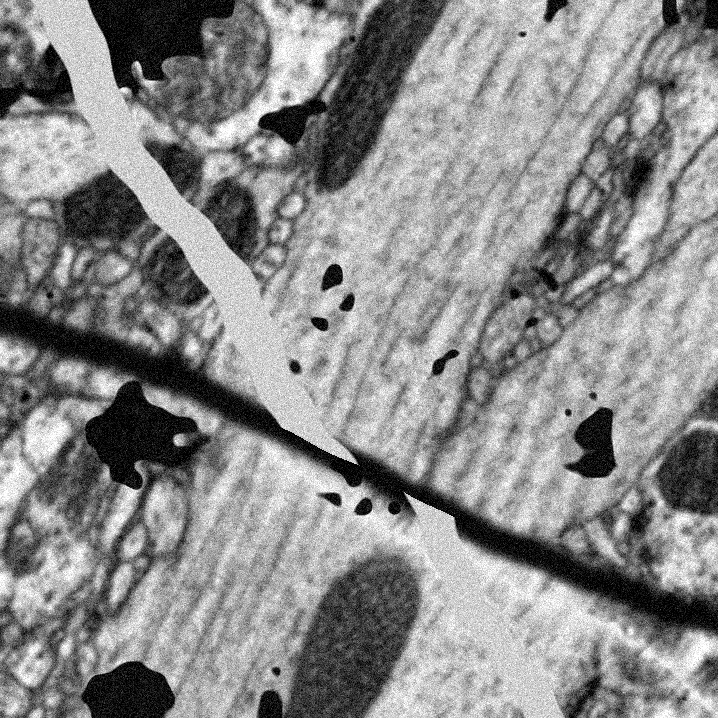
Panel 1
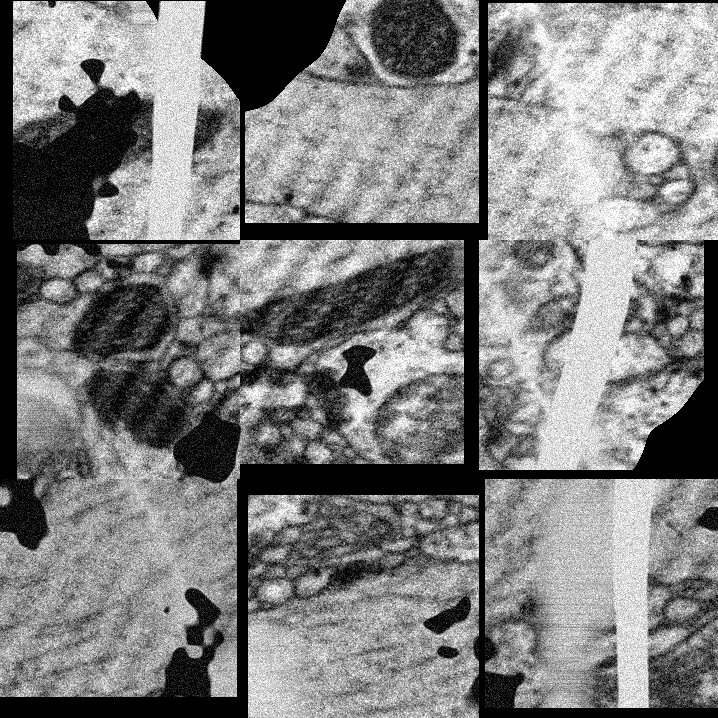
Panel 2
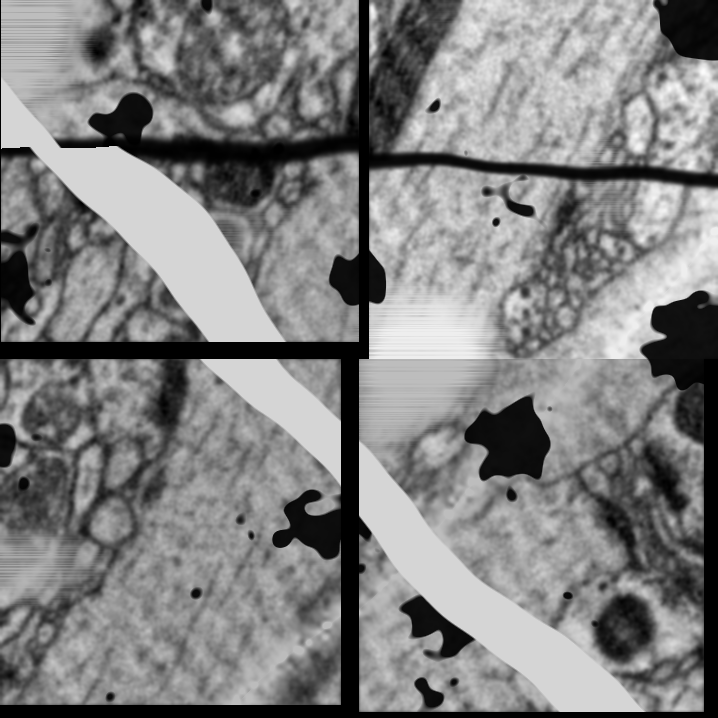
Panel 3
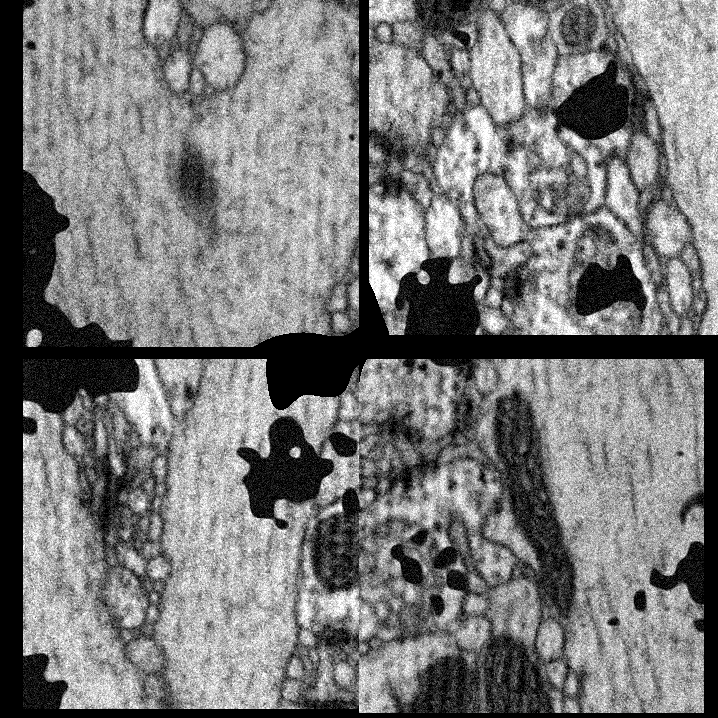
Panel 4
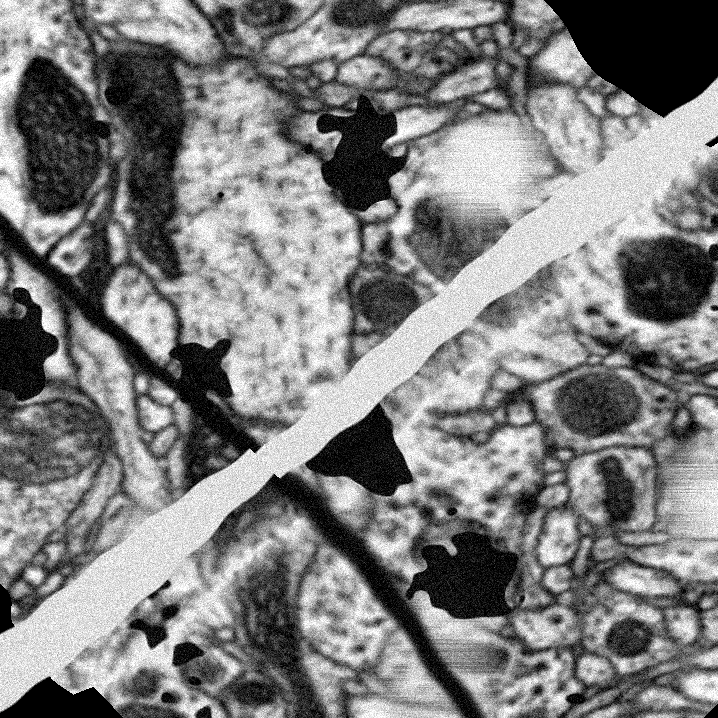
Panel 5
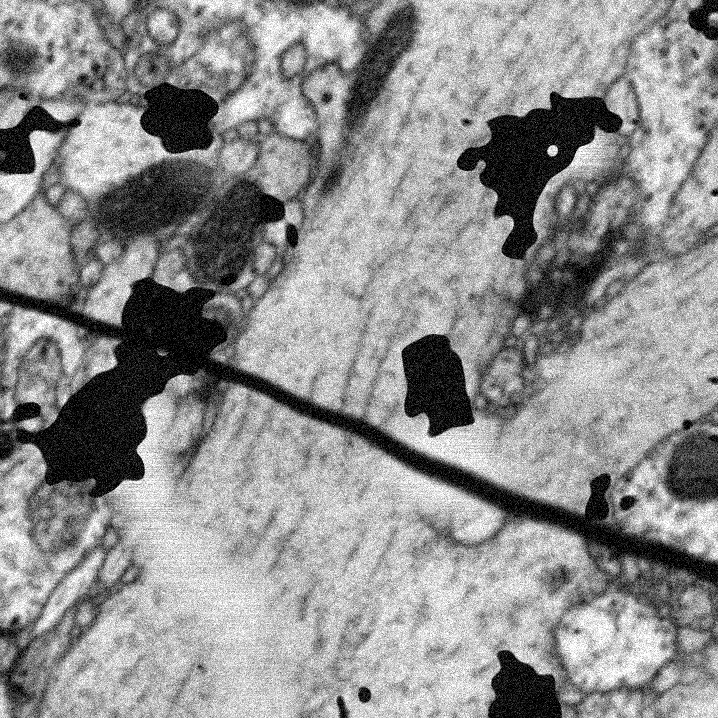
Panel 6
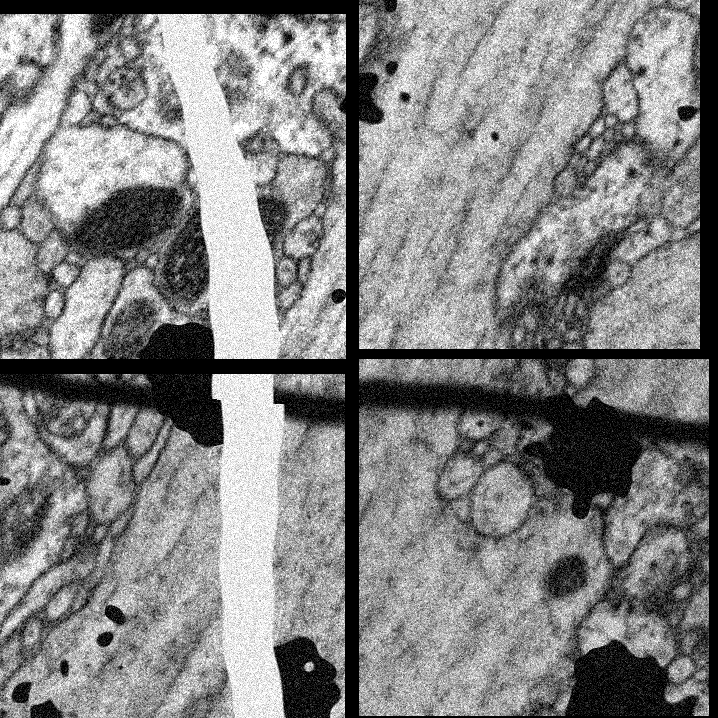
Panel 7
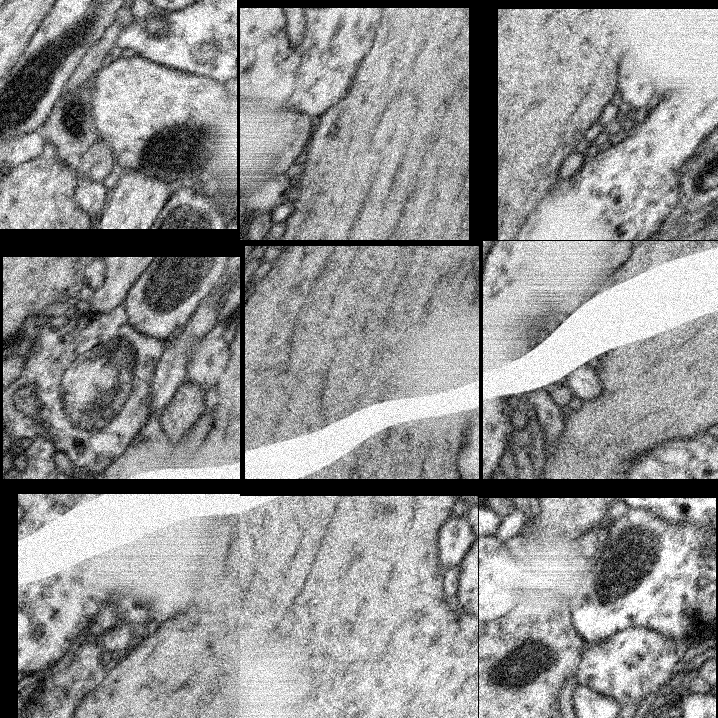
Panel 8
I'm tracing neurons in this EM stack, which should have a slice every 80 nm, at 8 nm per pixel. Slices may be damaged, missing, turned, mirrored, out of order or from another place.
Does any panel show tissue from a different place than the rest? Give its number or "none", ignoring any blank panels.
5

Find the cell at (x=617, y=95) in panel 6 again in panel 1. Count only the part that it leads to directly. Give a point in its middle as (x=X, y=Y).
(x=644, y=113)

